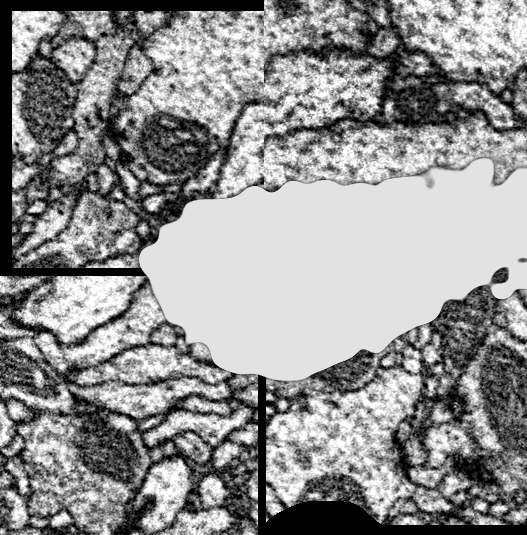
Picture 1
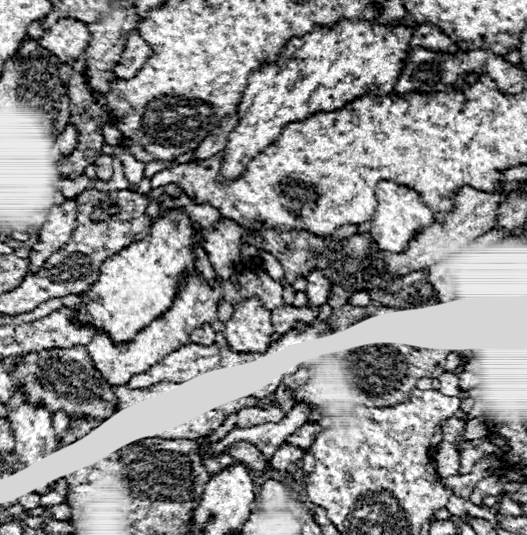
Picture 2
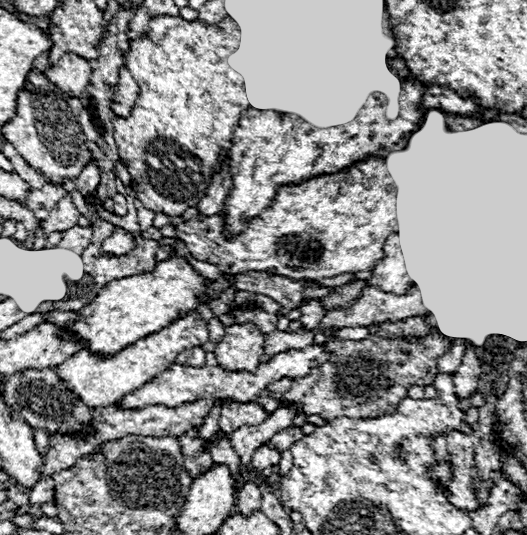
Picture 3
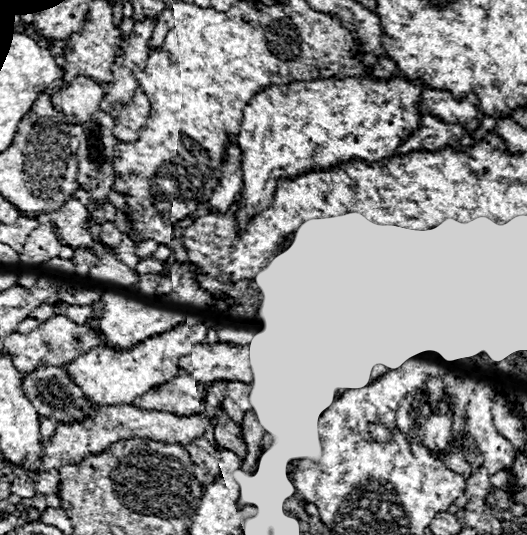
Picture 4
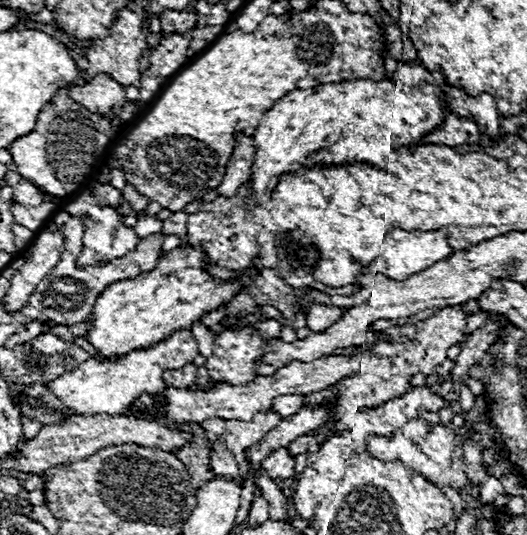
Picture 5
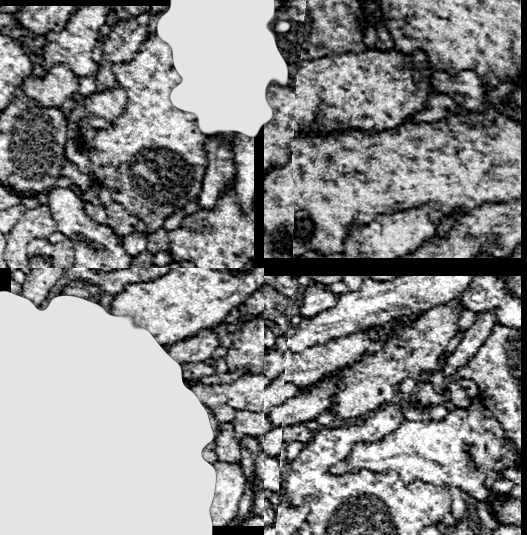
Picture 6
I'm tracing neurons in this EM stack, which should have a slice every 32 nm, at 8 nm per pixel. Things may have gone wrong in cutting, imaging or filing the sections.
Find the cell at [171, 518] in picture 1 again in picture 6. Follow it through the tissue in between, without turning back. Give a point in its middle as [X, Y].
[223, 484]

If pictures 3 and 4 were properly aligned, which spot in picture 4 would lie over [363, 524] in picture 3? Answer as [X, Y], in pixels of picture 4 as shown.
[372, 509]

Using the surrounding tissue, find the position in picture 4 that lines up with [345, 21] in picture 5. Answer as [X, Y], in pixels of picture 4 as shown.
[312, 19]

